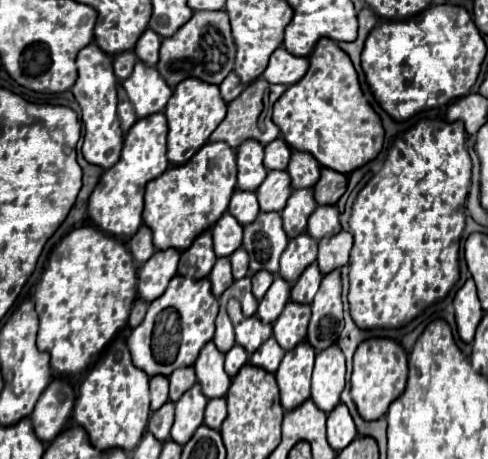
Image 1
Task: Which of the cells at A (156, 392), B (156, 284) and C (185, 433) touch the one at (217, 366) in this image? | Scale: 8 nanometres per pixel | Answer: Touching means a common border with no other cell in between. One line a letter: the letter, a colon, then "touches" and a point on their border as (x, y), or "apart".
A: apart
B: apart
C: touches (202, 391)

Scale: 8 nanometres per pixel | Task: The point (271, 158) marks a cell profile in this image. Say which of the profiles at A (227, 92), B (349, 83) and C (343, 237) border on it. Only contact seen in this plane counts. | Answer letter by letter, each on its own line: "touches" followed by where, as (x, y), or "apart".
A: apart
B: touches (286, 142)
C: apart

